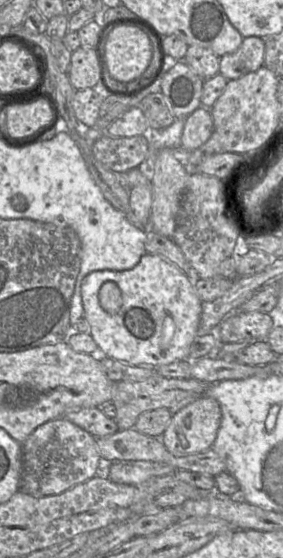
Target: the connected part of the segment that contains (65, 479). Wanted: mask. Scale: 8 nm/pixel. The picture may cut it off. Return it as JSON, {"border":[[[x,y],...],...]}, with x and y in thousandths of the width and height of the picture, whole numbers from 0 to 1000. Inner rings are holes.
{"border":[[[226,747],[134,763],[74,799],[71,878],[120,891],[216,885],[339,853],[367,830],[343,787]]]}

